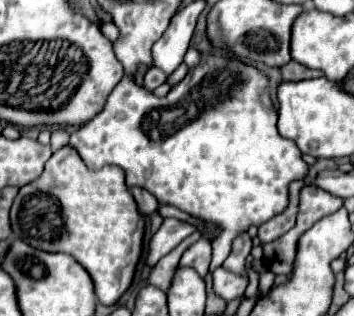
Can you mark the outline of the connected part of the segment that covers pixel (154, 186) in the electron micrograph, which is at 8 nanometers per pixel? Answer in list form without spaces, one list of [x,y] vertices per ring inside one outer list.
[[[202,56],[202,64],[194,70],[190,70],[186,74],[186,78],[176,84],[168,96],[164,98],[158,98],[154,96],[152,92],[148,92],[146,88],[142,88],[140,84],[136,84],[136,78],[134,76],[122,76],[122,80],[116,84],[116,88],[110,92],[104,108],[90,120],[86,122],[82,128],[76,128],[70,136],[70,146],[78,150],[78,154],[82,156],[84,164],[90,168],[90,170],[100,170],[102,166],[106,164],[114,164],[114,166],[120,166],[124,170],[124,176],[126,176],[126,186],[132,188],[132,186],[140,186],[144,190],[148,190],[152,196],[156,196],[158,204],[170,204],[170,206],[176,206],[188,214],[196,214],[196,218],[202,218],[202,220],[210,220],[210,222],[216,222],[222,226],[222,234],[212,242],[212,262],[210,262],[210,270],[208,274],[212,274],[218,266],[222,266],[222,262],[226,260],[226,256],[230,254],[230,246],[232,246],[232,240],[240,234],[240,232],[246,232],[250,224],[258,226],[258,224],[264,224],[266,220],[270,220],[274,214],[282,212],[282,208],[286,208],[288,204],[288,184],[292,180],[304,180],[306,174],[308,174],[308,166],[306,162],[300,158],[302,152],[298,152],[298,146],[292,142],[292,140],[286,140],[278,134],[276,130],[276,110],[270,102],[270,94],[268,94],[268,78],[256,70],[254,66],[248,66],[248,64],[242,64],[240,60],[228,60],[228,58],[222,58],[222,56]]]

